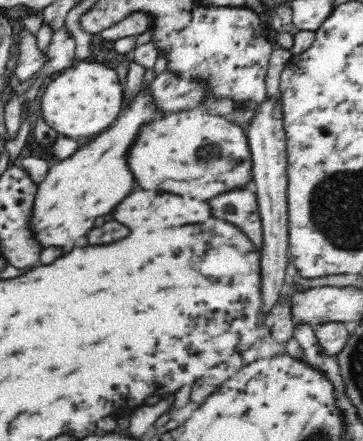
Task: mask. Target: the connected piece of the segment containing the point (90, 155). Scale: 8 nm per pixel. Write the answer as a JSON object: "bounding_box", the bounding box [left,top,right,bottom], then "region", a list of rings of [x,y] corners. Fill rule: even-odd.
{"bounding_box":[27,84,163,252],"region":[[[145,84],[142,87],[111,128],[96,136],[91,144],[81,146],[75,156],[50,166],[47,177],[38,184],[27,227],[41,250],[53,246],[69,252],[71,244],[93,228],[97,216],[109,214],[127,194],[133,192],[133,174],[125,164],[127,150],[133,144],[141,125],[149,122],[153,114],[163,113],[155,110],[149,90],[145,88],[149,86]]]}

